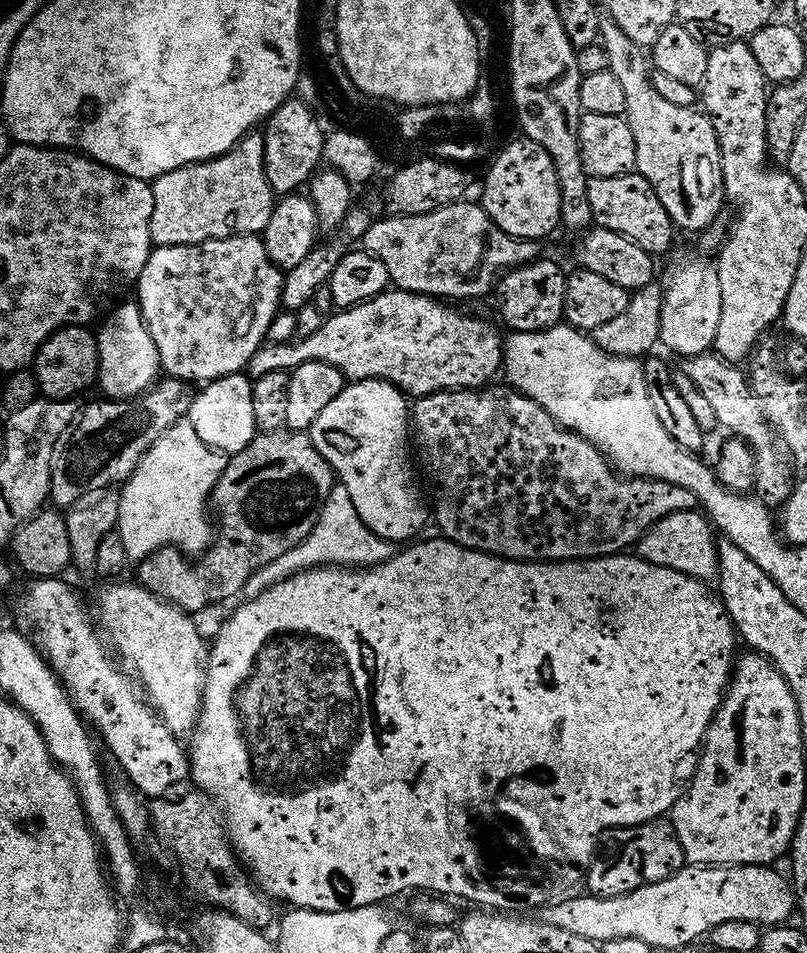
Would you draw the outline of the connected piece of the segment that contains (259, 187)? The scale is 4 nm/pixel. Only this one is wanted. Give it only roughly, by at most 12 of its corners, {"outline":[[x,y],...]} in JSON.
{"outline":[[264,138],[152,184],[161,248],[259,237]]}

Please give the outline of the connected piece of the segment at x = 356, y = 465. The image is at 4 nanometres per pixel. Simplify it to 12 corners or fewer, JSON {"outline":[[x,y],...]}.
{"outline":[[349,383],[312,444],[383,540],[430,520],[412,477],[410,404]]}

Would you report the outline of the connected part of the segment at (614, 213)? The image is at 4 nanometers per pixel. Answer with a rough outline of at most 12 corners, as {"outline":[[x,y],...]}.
{"outline":[[647,178],[588,181],[592,219],[654,258],[678,229]]}

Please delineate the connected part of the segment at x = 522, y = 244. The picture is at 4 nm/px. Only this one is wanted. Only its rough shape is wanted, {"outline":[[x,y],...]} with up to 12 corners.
{"outline":[[479,203],[373,222],[363,251],[399,291],[486,295],[541,259]]}

